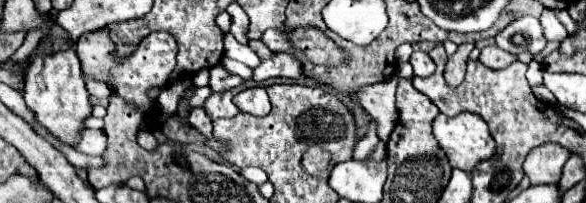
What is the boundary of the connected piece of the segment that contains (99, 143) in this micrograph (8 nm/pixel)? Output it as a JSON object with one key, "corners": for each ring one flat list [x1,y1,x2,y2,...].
{"corners":[[82,130,80,132,80,144,76,144,74,150,84,152,88,156,100,156,106,150,104,132,102,130]]}

